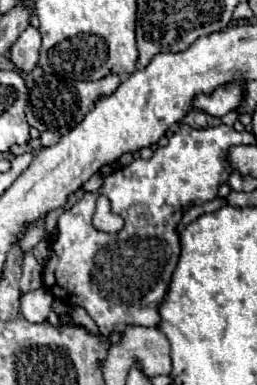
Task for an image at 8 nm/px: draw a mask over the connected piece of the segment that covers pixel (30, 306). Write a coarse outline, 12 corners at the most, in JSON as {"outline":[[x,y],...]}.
{"outline":[[46,288],[20,296],[28,322],[46,322],[54,296]]}

